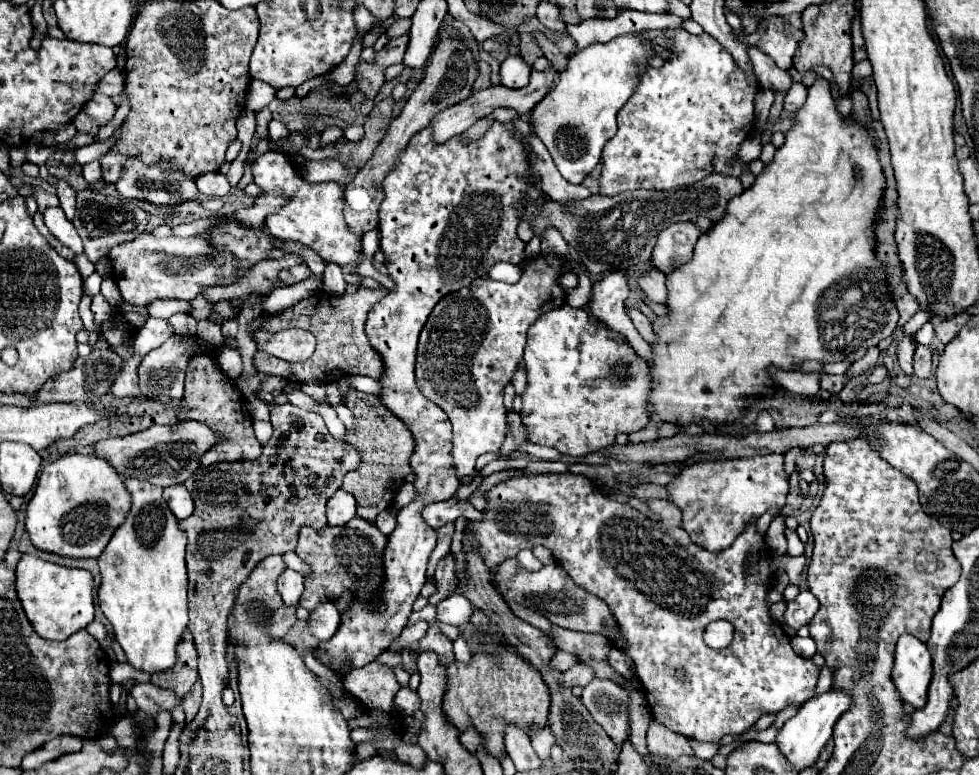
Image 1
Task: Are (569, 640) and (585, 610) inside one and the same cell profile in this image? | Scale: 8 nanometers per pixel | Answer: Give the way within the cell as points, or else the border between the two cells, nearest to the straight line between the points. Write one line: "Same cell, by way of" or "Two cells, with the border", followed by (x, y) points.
Two cells, with the border (556, 626), (562, 627), (563, 629), (570, 629), (573, 631), (600, 633), (601, 635), (607, 637), (607, 639), (610, 639), (613, 645)

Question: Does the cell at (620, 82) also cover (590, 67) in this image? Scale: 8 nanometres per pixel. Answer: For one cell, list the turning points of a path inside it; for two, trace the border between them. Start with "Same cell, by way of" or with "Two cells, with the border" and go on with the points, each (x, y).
Same cell, by way of (610, 82)

